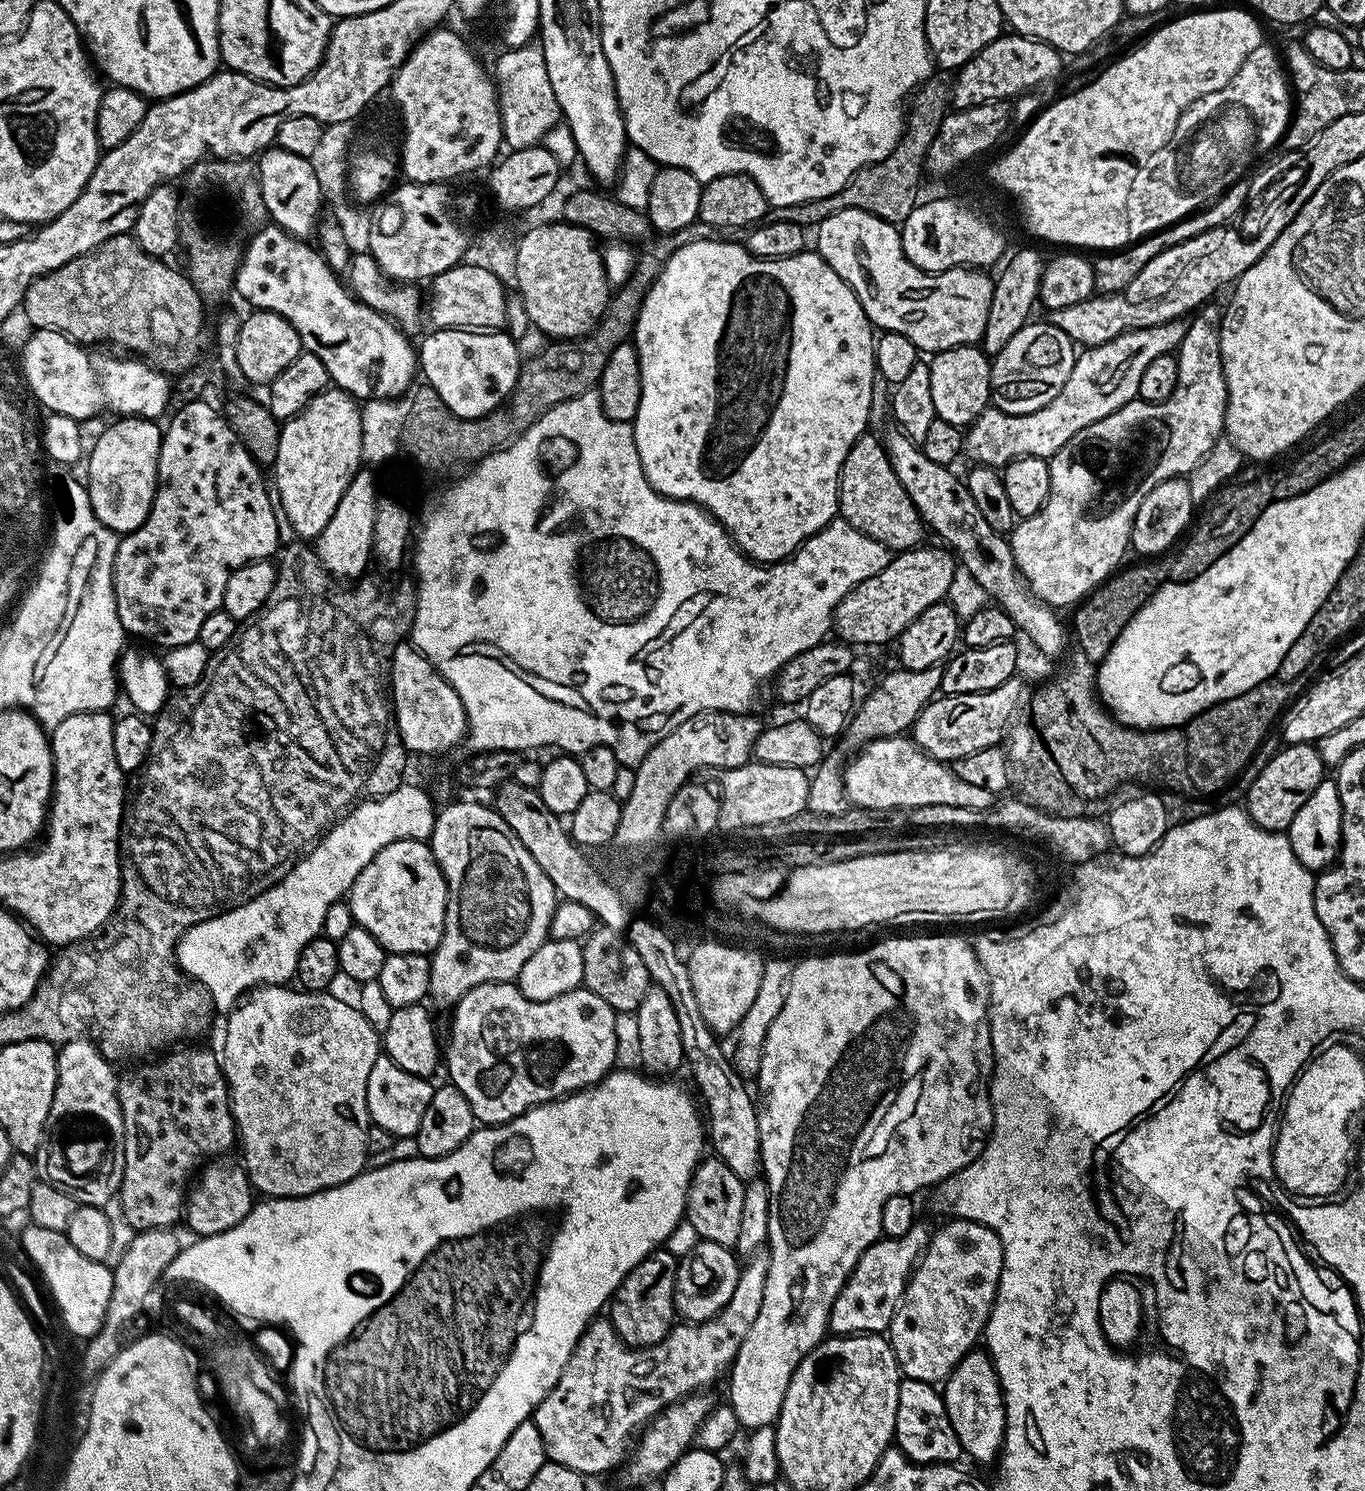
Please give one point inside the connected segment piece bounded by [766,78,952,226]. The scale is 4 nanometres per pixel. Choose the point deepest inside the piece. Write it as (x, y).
(888, 189)

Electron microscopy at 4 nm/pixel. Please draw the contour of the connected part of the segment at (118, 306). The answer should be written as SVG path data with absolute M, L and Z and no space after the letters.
M125 234L123 236L115 236L110 238L106 242L102 242L92 252L87 252L84 256L74 258L70 262L66 262L66 266L58 266L58 270L53 272L47 272L44 276L39 276L34 282L30 282L30 286L26 290L24 295L24 302L22 305L22 313L26 319L32 323L33 329L41 328L42 330L54 330L55 332L61 332L63 336L68 336L71 340L75 340L77 344L85 346L104 346L109 340L112 344L117 344L117 349L123 350L128 354L135 354L139 359L149 363L152 367L157 368L159 372L165 374L183 373L185 370L191 369L192 364L200 356L200 343L204 340L204 304L199 292L196 291L196 287L192 285L191 280L183 271L180 272L176 268L171 268L168 265L169 261L164 258L157 258L146 254L146 250L142 250L142 246L136 241L135 235Z

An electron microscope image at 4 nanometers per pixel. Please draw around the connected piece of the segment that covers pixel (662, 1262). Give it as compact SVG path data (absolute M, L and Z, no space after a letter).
M664 1251L651 1252L645 1260L638 1262L638 1266L634 1266L634 1270L630 1270L630 1274L626 1274L624 1281L616 1287L611 1298L612 1329L629 1348L649 1348L662 1342L677 1319L674 1286L678 1260L675 1255L672 1257Z

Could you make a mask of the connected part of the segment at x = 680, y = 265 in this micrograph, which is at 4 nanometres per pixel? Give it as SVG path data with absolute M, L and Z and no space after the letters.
M695 240L686 246L679 248L676 253L664 263L664 269L658 274L654 286L646 294L642 302L642 310L636 319L636 330L634 333L634 347L636 357L640 363L640 401L636 411L635 420L631 421L634 442L638 450L638 458L642 462L642 470L646 474L646 482L659 492L662 496L668 496L671 500L687 500L690 504L698 504L705 512L715 518L719 524L726 529L729 536L732 537L732 543L748 557L749 560L755 560L757 564L769 565L779 564L782 560L787 560L789 556L799 550L802 545L814 534L818 534L823 528L828 527L833 520L840 516L840 476L844 472L844 464L848 461L848 455L851 454L852 448L856 445L860 437L869 431L868 419L872 416L872 383L877 383L878 373L876 370L876 342L874 339L874 325L868 316L862 310L854 290L834 270L830 270L820 255L814 250L805 250L794 254L790 258L781 260L759 260L756 256L748 253L747 247L743 243L735 244L732 240Z

